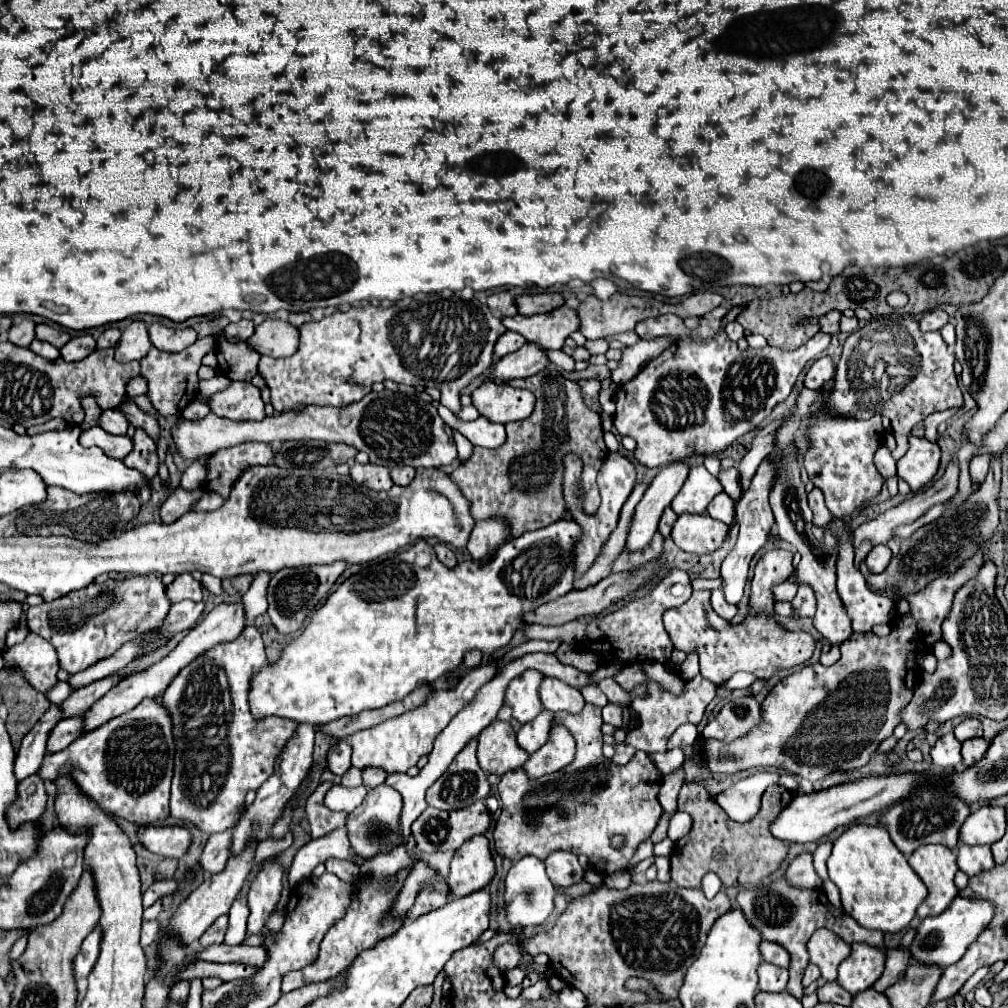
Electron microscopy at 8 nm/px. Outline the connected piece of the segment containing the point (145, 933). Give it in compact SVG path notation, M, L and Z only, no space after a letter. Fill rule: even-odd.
M157 920L143 922L143 930L141 930L141 946L143 946L143 948L147 948L147 946L155 940L155 936L157 936L157 928L159 928Z

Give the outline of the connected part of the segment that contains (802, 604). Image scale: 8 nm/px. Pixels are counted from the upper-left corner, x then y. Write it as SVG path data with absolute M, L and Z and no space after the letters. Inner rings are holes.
M801 584L797 596L791 600L791 604L795 606L795 614L797 616L813 616L815 614L815 596L813 596L813 588L809 588L809 584Z

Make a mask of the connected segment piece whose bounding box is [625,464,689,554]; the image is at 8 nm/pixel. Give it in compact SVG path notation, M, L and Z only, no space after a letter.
M671 464L661 468L661 472L653 478L645 496L641 498L641 502L633 512L631 528L625 540L625 550L629 554L643 550L651 542L653 534L657 532L657 522L665 506L669 506L671 500L677 496L687 474L689 474L689 468L685 464Z

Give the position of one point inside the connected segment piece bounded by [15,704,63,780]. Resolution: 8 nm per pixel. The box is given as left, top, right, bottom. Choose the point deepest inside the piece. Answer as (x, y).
(34, 746)

